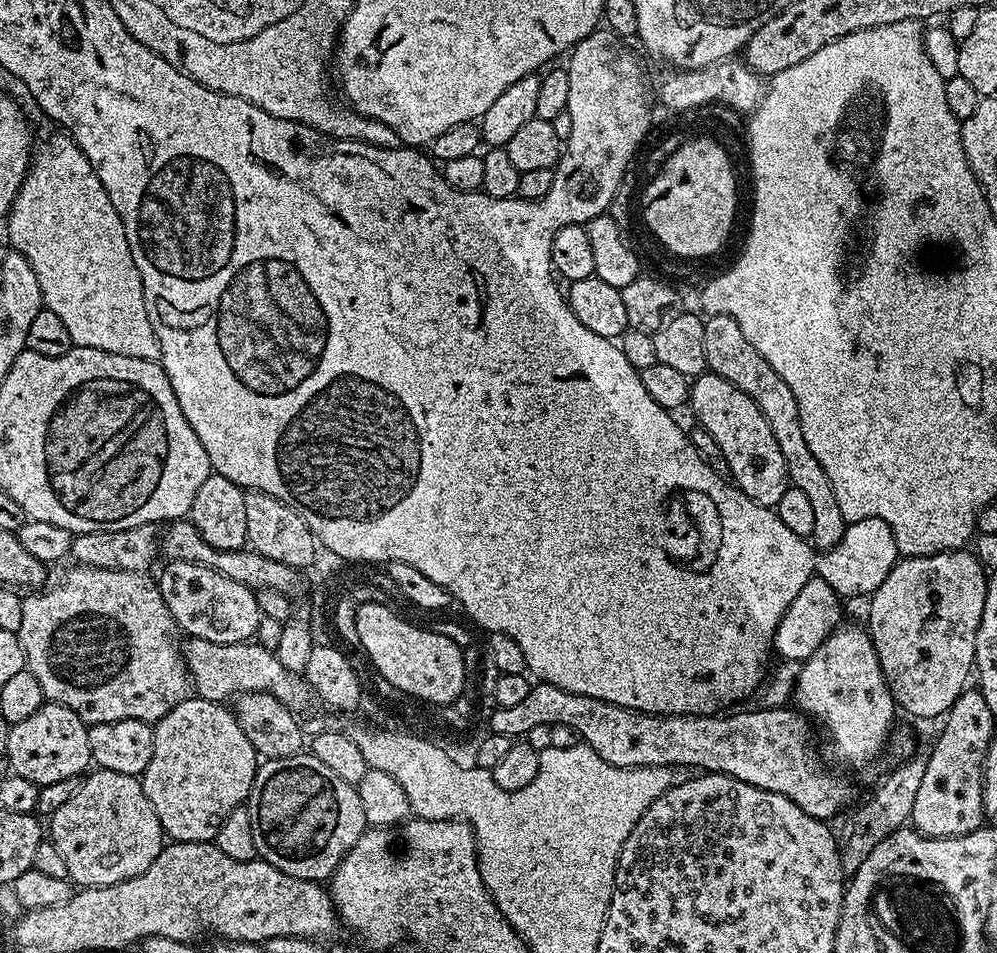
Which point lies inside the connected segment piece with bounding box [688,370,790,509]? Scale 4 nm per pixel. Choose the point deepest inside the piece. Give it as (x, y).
(756, 465)

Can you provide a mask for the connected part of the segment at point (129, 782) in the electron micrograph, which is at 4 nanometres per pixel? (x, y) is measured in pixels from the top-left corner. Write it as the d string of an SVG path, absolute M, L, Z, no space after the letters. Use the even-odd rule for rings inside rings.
M105 768L89 771L81 779L79 790L52 813L50 823L52 825L46 828L47 835L66 861L68 880L80 888L105 888L126 882L145 872L166 847L164 827L158 822L158 814L154 814L154 806L150 806L150 798L146 798L141 777L114 774L114 770Z

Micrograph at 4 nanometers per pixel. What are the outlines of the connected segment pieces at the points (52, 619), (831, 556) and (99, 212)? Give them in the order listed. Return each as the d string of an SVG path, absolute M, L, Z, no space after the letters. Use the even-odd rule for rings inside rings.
M72 566L72 569L65 574L64 580L58 581L53 588L45 587L43 590L36 590L24 596L22 626L18 633L20 645L24 651L26 668L37 678L38 686L42 686L42 694L47 703L61 704L74 710L74 714L78 714L78 718L82 718L84 724L91 726L102 722L122 722L122 718L138 718L155 722L162 719L170 710L174 710L178 702L189 699L188 668L184 665L181 641L179 639L176 641L178 625L170 614L170 610L164 605L159 583L153 577L151 580L150 577L151 575L142 572L119 572L118 570Z
M877 516L851 521L844 529L838 546L828 549L817 549L809 546L806 550L808 565L806 578L813 576L822 578L842 598L848 596L870 596L885 581L886 574L893 568L888 564L888 536L884 536L884 528L888 527Z
M56 130L49 140L39 141L28 165L28 173L6 217L7 243L30 262L42 290L43 307L48 308L70 330L70 338L77 348L106 350L110 354L122 354L126 358L160 360L160 343L156 337L156 325L150 322L146 310L146 298L138 266L130 254L130 242L122 226L106 186L98 182L90 158L76 145L72 137Z

